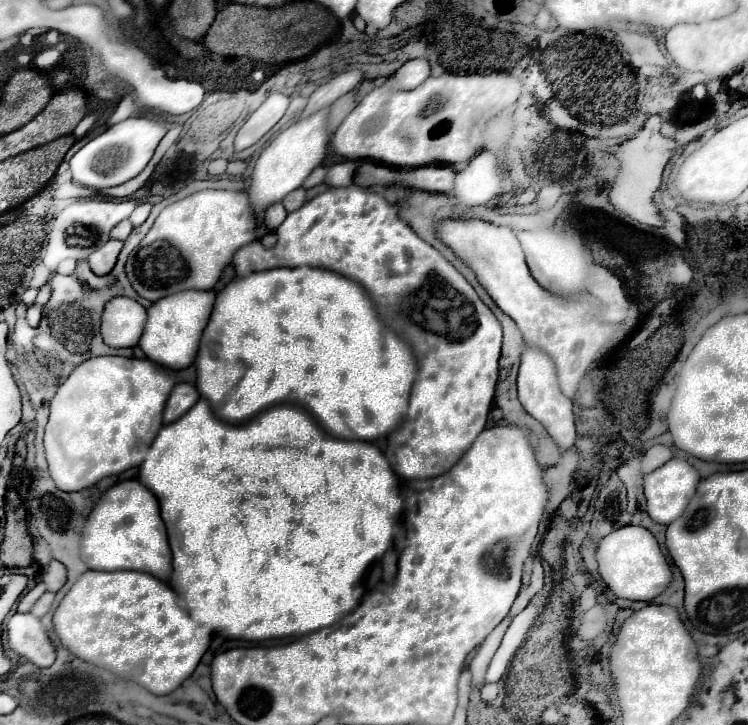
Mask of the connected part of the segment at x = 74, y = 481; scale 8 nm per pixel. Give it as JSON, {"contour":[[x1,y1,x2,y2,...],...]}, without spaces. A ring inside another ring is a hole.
{"contour":[[92,357,80,363,50,403,50,421,46,425,44,447,54,483,62,491,82,491,96,485,104,477,120,475,126,469,142,465,146,457,144,451,150,449,150,441,154,441,156,437,156,433,152,431,154,415,164,413,166,401,174,385,174,373,168,367,156,365,156,361,150,359]]}

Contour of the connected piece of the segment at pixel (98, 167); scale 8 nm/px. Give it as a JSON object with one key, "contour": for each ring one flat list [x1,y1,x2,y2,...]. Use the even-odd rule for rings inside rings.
{"contour":[[132,117,122,123,112,125,102,135,88,141,68,161,74,181,84,187,90,187,94,191,102,191,102,189,116,187,116,185,130,181,132,177,136,177,136,173,140,173,140,169,144,169,148,165,160,139,166,135,166,131,168,129,164,123,148,119,148,117]]}

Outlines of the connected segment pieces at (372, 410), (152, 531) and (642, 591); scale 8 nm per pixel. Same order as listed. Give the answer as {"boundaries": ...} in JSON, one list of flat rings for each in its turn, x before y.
{"boundaries":[[[282,267,282,269,250,273,244,279,234,279,216,295,216,305,214,305,212,317,210,317,210,321,204,329,202,341,200,341,200,349,198,349,198,357,196,357,196,369,198,369,196,383,198,383,200,395,210,401,212,411,222,421,240,423,240,421,268,409,270,405,294,403,294,405,300,405,300,407,308,409,312,413,312,417,316,417,320,427,326,433,330,433,332,437,376,441,380,437,390,435,404,421,404,415,406,415,408,403,410,403,410,391,412,391,414,379,418,375,418,361,416,361,416,355,414,355,412,347,396,331,392,333,392,329,384,325,384,321,380,319,380,315,376,311,376,305,374,305,372,297,356,281,352,281,352,279,340,275,340,273,320,269,320,267,296,267,296,269,284,269]],[[138,479,120,481,110,487,96,505,82,531,82,561,96,571,134,569,150,573,162,581,172,577,172,551,166,525,160,517,158,499]],[[626,525,604,537,598,545,598,569,616,597,630,601,652,601,672,583,672,567,660,549,656,537,644,529]]]}

